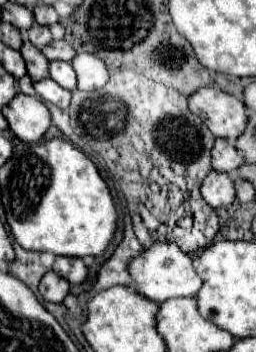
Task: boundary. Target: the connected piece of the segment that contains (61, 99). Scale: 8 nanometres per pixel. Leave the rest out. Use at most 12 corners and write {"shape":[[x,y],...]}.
{"shape":[[52,78],[36,82],[34,88],[44,102],[66,110],[70,92]]}

